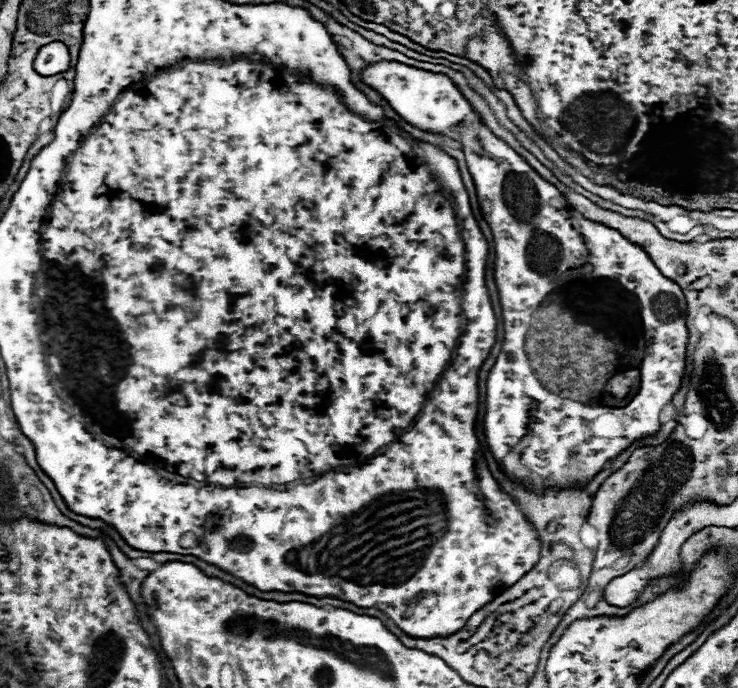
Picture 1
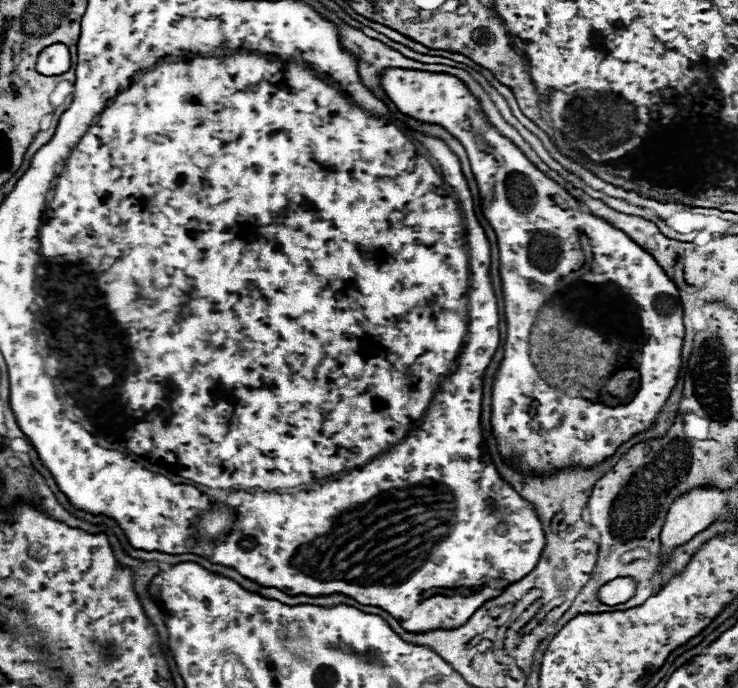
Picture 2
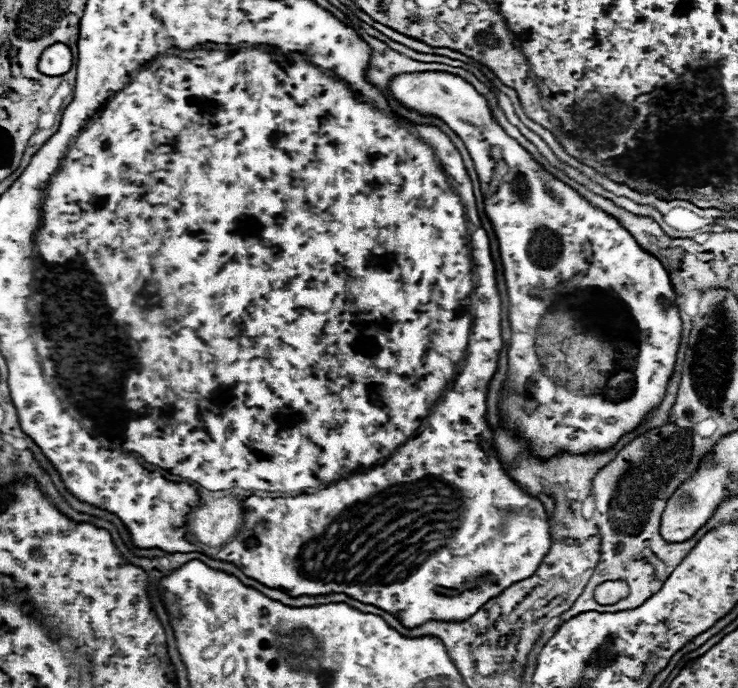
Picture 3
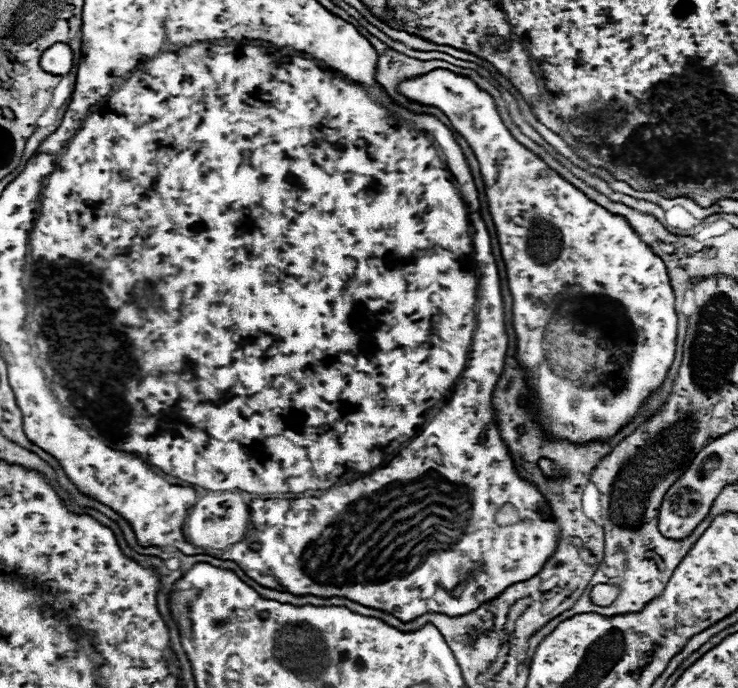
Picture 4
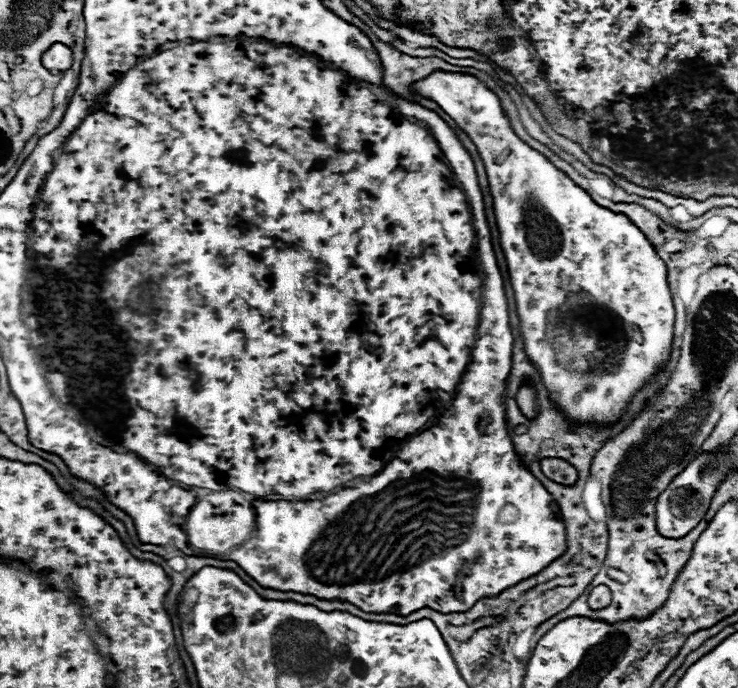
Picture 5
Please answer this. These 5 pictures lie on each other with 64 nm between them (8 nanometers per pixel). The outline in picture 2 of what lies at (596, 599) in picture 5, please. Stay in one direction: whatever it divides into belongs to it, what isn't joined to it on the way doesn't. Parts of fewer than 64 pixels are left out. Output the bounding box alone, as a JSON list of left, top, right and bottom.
[598,576,636,604]

